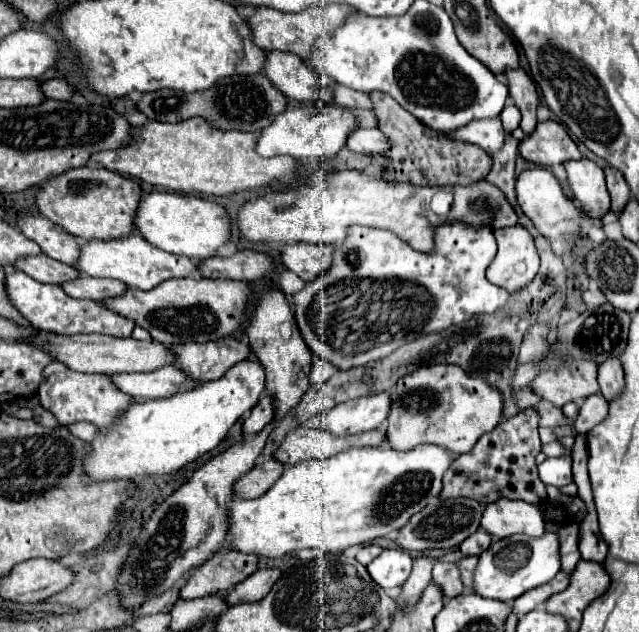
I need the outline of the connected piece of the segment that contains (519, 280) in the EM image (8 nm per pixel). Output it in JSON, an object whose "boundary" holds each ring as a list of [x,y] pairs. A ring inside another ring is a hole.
{"boundary":[[[520,224],[498,228],[494,230],[494,236],[498,242],[498,254],[488,266],[486,278],[508,292],[516,292],[518,288],[526,286],[538,272],[540,258],[534,240]]]}

